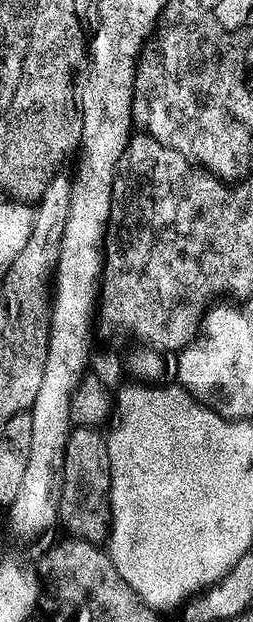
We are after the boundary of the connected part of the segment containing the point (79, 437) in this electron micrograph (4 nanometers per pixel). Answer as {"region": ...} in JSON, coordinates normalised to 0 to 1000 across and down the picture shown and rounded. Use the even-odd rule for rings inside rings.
{"region":[[[296,685],[281,690],[257,711],[257,730],[241,748],[229,834],[289,855],[281,859],[292,863],[348,868],[360,875],[403,876],[427,867],[439,847],[439,744],[423,701],[391,693],[395,690],[375,685]]]}

